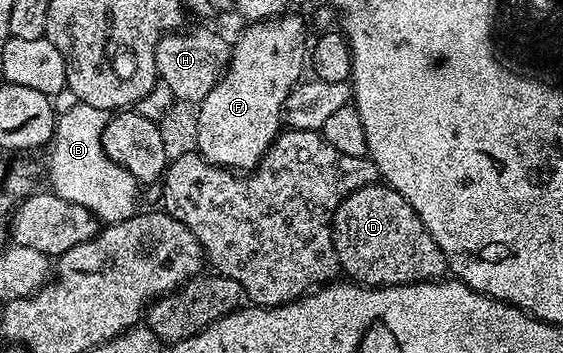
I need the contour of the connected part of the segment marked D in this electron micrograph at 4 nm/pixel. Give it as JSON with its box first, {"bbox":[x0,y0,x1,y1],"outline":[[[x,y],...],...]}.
{"bbox":[333,183,447,287],"outline":[[[384,183],[359,187],[339,203],[333,216],[333,253],[340,272],[366,287],[440,281],[447,273],[443,251],[423,227],[423,219],[399,191]]]}

